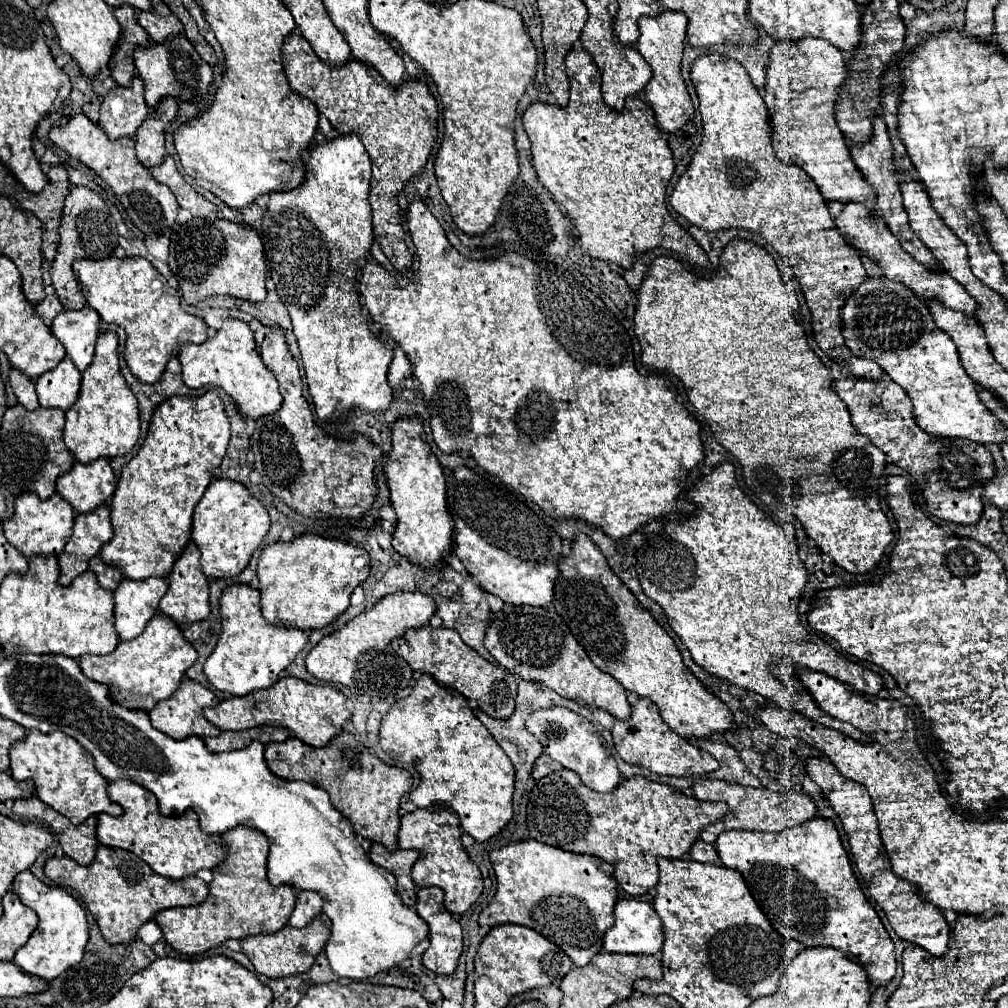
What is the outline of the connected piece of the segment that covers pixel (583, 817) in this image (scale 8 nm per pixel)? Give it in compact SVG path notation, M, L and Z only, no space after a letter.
M559 770L537 780L533 790L529 792L527 830L529 836L539 842L577 854L593 854L607 860L615 868L615 880L619 882L619 886L631 896L641 896L657 884L657 858L683 858L689 852L691 844L699 838L701 828L721 820L725 812L727 804L723 802L701 802L693 796L685 796L671 786L651 782L645 776L625 778L613 792L601 794L587 788L575 772Z

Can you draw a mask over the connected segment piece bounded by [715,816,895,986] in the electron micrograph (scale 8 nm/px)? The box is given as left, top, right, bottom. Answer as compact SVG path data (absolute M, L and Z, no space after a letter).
M815 816L799 826L787 828L777 834L755 830L721 832L715 840L715 850L727 868L741 872L755 902L783 936L795 938L805 946L831 946L841 950L845 956L849 956L867 970L869 982L873 986L883 986L895 976L893 940L889 938L877 912L861 892L847 852L841 844L839 832L829 818Z

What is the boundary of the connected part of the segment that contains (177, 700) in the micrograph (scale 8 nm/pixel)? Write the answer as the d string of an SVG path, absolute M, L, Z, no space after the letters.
M185 678L179 688L175 690L175 694L171 694L167 700L161 700L151 712L151 724L161 730L163 734L175 738L175 740L183 740L187 736L199 736L199 738L207 738L207 736L219 736L219 728L215 724L211 724L205 716L203 716L203 708L205 706L215 706L219 700L217 696L205 688L203 684L199 684L197 680L189 680Z

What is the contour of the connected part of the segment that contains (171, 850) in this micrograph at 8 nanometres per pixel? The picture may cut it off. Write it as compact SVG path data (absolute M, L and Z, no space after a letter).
M115 780L107 788L107 796L123 808L123 816L113 818L109 814L97 816L97 840L103 846L121 848L137 854L145 860L153 872L165 878L185 878L195 874L201 868L215 868L225 858L223 844L205 834L199 828L199 820L193 810L187 810L183 816L167 818L159 814L155 796L131 780Z

